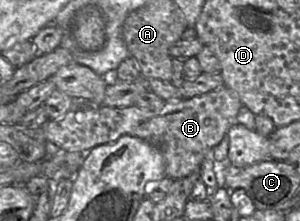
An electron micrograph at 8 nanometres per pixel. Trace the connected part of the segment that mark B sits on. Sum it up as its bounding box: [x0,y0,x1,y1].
[43,86,243,179]

